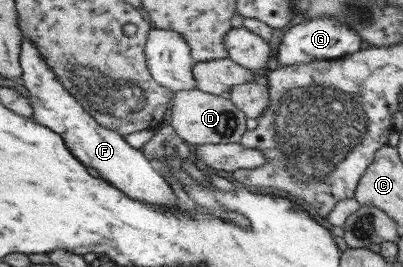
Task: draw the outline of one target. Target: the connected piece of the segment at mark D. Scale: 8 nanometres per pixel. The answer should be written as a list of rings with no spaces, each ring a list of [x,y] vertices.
[[[198,88],[177,91],[171,104],[169,122],[185,142],[206,144],[238,144],[248,131],[248,116],[228,96],[200,91]]]

